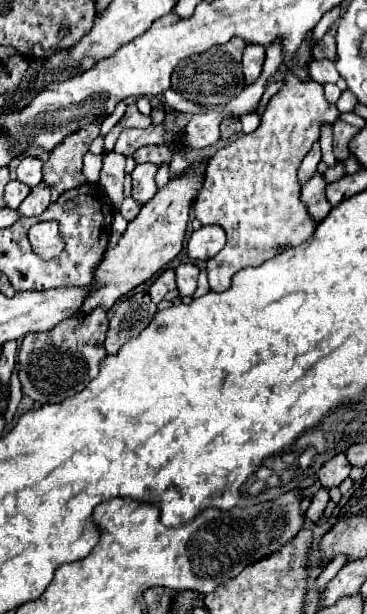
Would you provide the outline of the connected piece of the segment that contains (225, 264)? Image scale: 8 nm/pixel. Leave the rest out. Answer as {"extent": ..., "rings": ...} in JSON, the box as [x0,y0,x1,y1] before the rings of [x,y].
{"extent":[193,71,337,291],"rings":[[[287,71],[285,87],[271,97],[257,131],[241,135],[235,143],[209,157],[205,183],[193,213],[201,225],[215,223],[227,233],[227,245],[207,261],[211,291],[225,291],[237,271],[257,267],[277,255],[281,247],[297,247],[313,235],[319,223],[299,199],[301,183],[295,173],[311,145],[319,139],[321,123],[335,121],[337,115],[337,107],[325,99],[319,83],[311,79],[303,83]]]}

